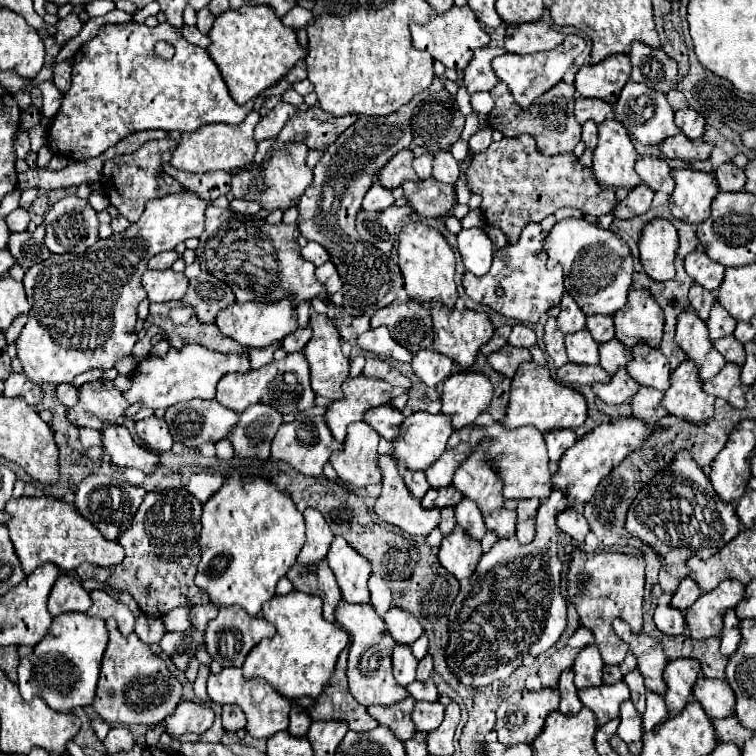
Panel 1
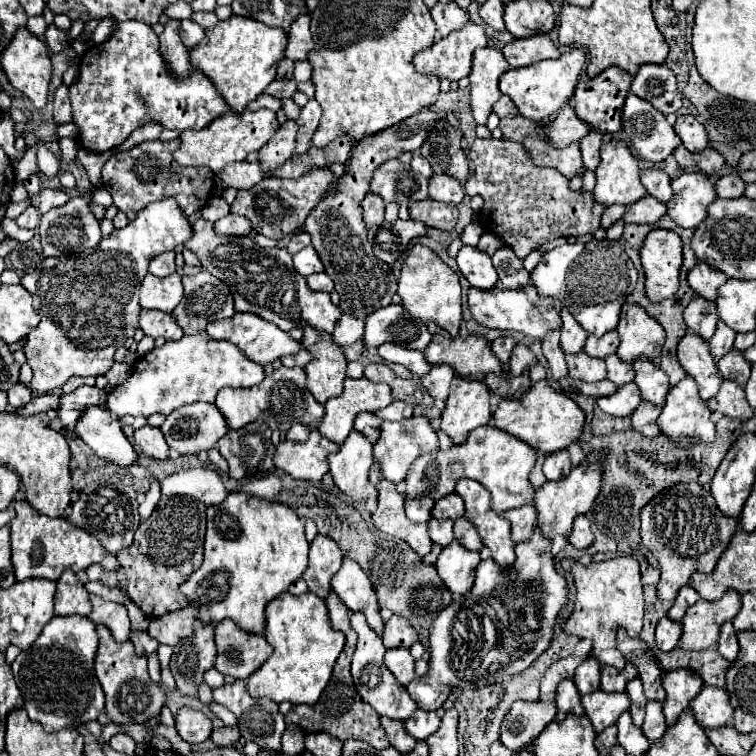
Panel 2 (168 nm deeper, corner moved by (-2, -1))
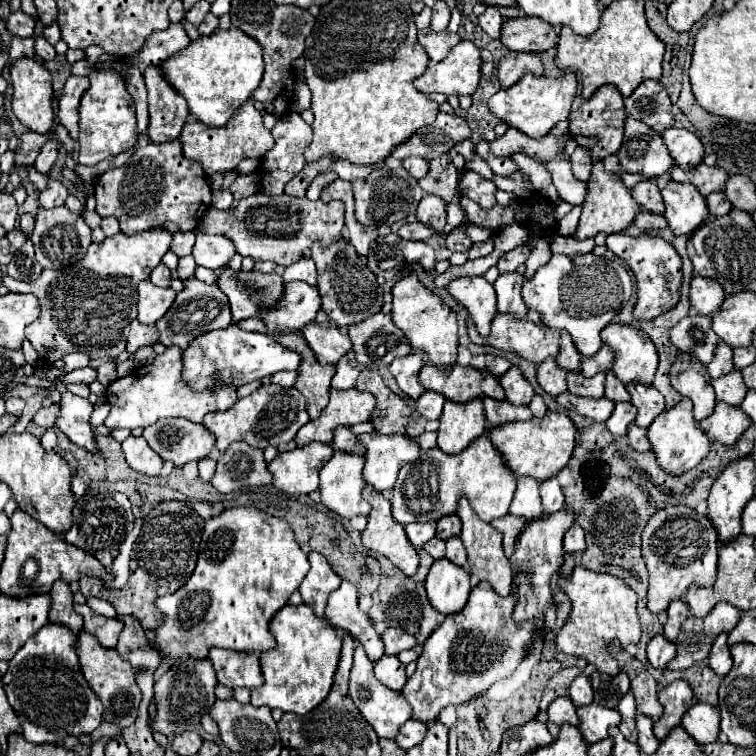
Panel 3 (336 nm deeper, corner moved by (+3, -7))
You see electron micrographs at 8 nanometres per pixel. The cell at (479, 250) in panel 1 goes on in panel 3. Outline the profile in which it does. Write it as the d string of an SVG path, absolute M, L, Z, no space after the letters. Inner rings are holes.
M458 276L458 278L450 280L448 292L468 310L468 314L476 322L478 332L488 334L490 332L490 322L496 314L496 290L494 290L494 286L484 276Z

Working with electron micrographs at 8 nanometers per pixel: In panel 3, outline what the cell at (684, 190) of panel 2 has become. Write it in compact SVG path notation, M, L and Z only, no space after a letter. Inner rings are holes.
M670 180L662 190L662 198L666 204L664 218L668 220L668 226L674 234L694 234L708 216L706 198L700 196L692 184Z

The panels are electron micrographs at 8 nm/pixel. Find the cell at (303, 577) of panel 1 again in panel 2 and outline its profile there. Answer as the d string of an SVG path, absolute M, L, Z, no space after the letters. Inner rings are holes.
M329 594L327 598L327 608L329 608L329 618L331 618L331 626L335 630L341 630L345 632L347 636L347 642L345 642L345 648L341 652L341 656L337 658L335 662L335 668L333 668L333 676L325 688L325 692L321 694L319 702L313 704L313 706L293 706L289 710L289 714L285 716L285 722L287 724L295 724L299 726L305 734L313 734L313 732L327 732L331 736L335 736L337 740L345 742L349 738L353 740L363 740L363 742L369 742L373 748L381 750L381 748L387 748L389 742L385 738L385 732L379 724L379 714L367 704L361 700L361 696L357 694L355 690L355 684L353 684L353 678L351 678L351 672L349 672L349 666L351 666L351 656L355 652L355 644L357 644L357 634L355 630L351 628L351 612L343 606L343 602L337 598L337 594Z

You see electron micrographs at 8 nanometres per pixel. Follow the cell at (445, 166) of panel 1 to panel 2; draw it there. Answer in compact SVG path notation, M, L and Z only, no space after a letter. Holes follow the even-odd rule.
M447 174L441 176L433 176L429 182L429 198L437 200L437 202L445 202L445 204L459 204L463 200L463 186Z

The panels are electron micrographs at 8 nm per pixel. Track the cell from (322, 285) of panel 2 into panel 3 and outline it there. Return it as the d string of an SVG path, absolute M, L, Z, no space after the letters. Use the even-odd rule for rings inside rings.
M290 282L284 290L284 300L276 304L276 310L266 312L260 316L268 330L298 330L304 324L312 322L316 318L316 312L320 310L322 296L316 286L304 284L304 282Z

